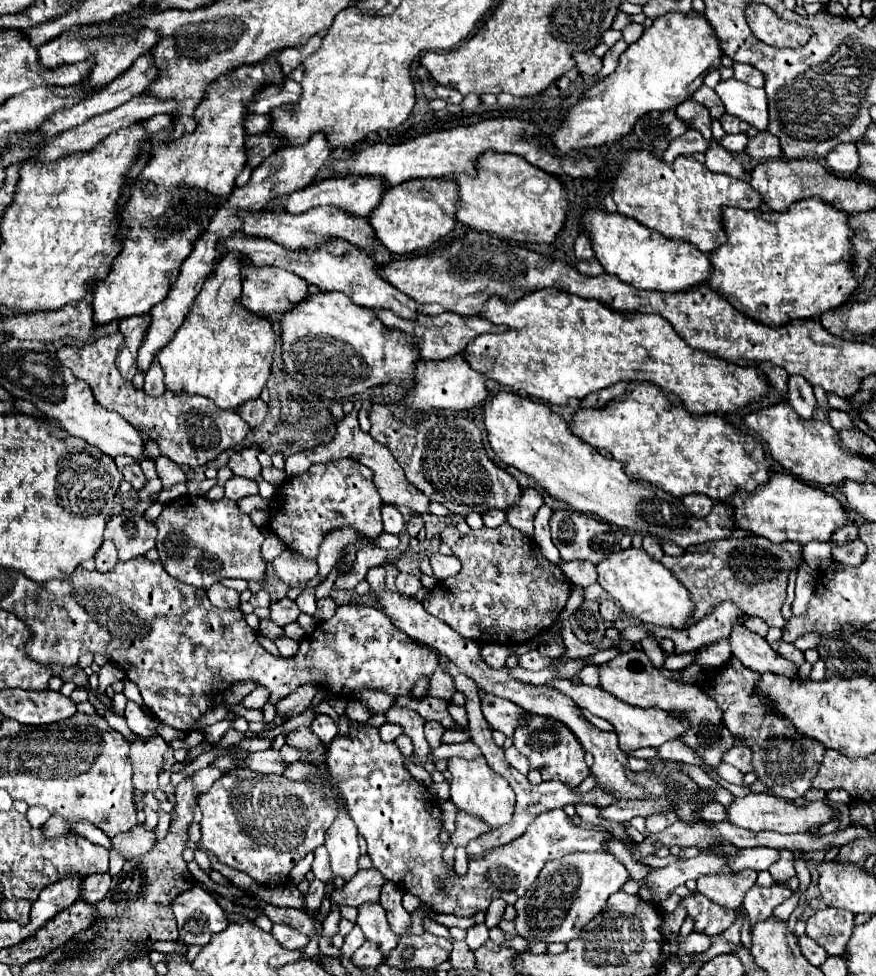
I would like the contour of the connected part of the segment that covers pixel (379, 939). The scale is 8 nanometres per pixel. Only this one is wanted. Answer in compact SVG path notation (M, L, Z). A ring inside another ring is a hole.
M364 903L358 909L356 923L364 931L366 939L374 941L380 947L380 951L384 951L384 955L388 955L388 951L392 951L392 947L396 947L398 937L390 929L388 919L386 919L386 911L380 903Z

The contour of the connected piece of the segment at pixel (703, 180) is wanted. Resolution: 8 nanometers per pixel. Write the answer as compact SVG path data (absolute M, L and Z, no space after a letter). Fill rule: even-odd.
M630 151L628 161L620 167L612 197L620 215L636 219L644 227L656 229L664 237L680 237L704 253L718 249L726 241L722 227L724 205L748 211L756 209L762 201L760 193L754 191L750 183L738 181L730 175L712 173L694 157L678 157L672 165L668 165L648 151Z

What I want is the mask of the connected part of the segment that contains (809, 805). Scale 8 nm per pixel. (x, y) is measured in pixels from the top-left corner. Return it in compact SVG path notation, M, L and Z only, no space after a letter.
M750 793L746 797L736 797L728 811L728 821L750 829L750 831L776 831L776 833L810 833L830 821L838 821L834 809L824 801L806 801L802 807L788 803L784 799L776 799L766 793Z

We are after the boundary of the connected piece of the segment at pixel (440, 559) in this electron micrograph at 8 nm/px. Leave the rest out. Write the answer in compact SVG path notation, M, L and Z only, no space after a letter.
M434 553L434 555L430 555L430 565L432 565L432 571L438 581L446 579L448 575L456 575L460 571L460 561L454 555Z

